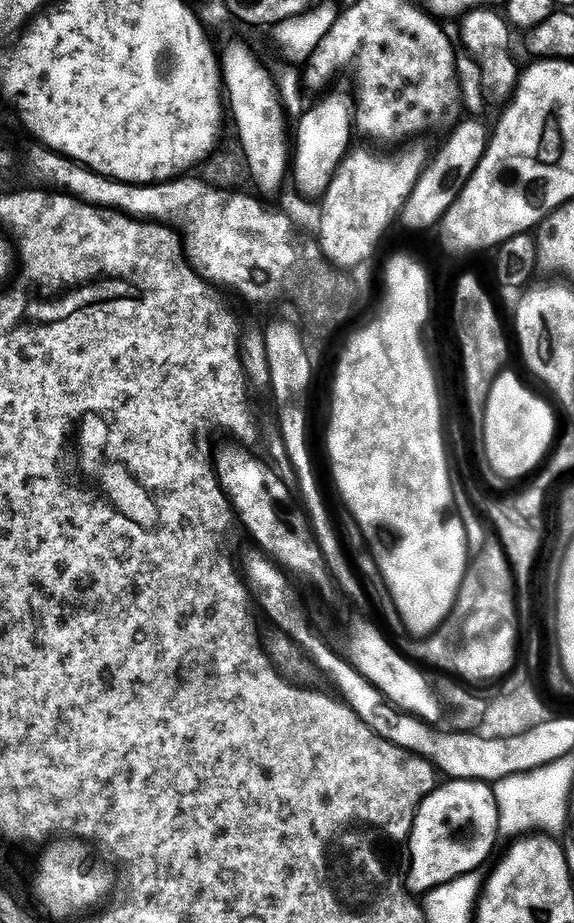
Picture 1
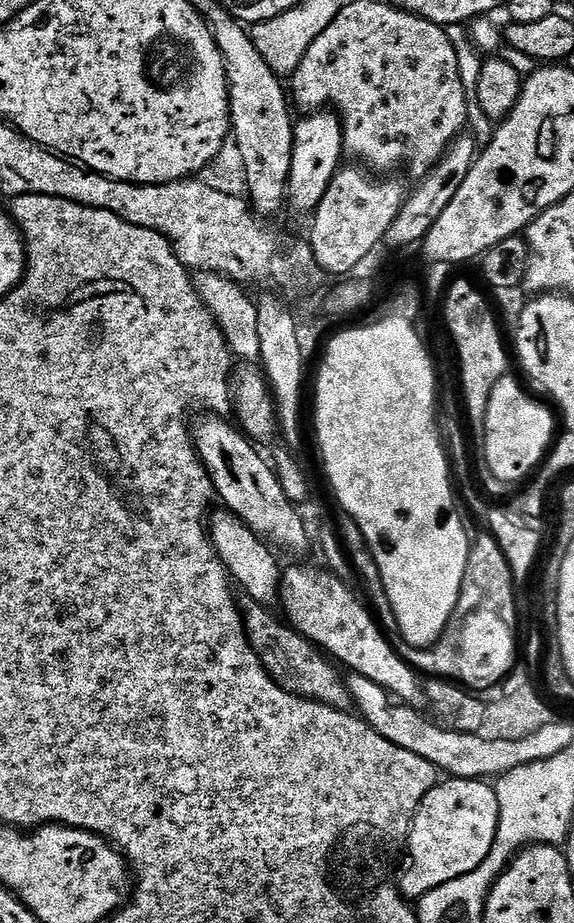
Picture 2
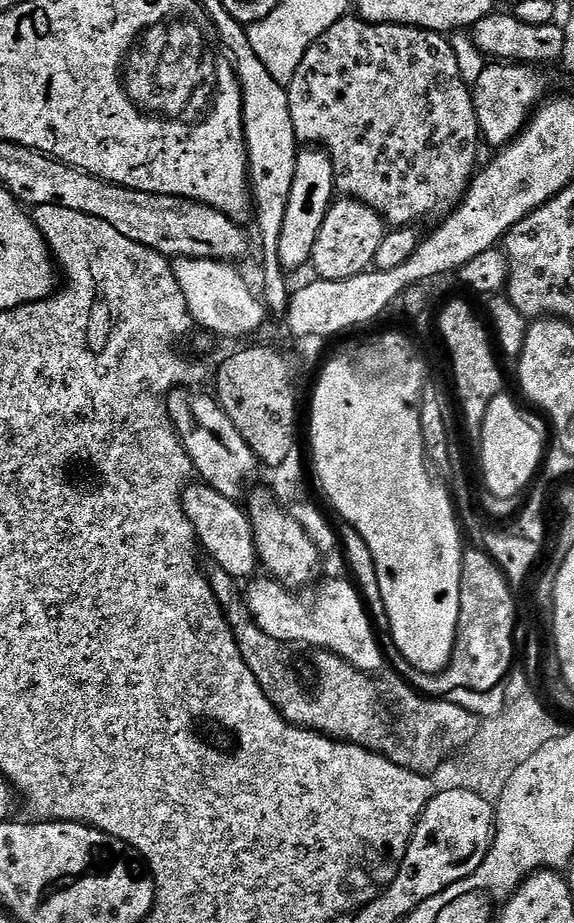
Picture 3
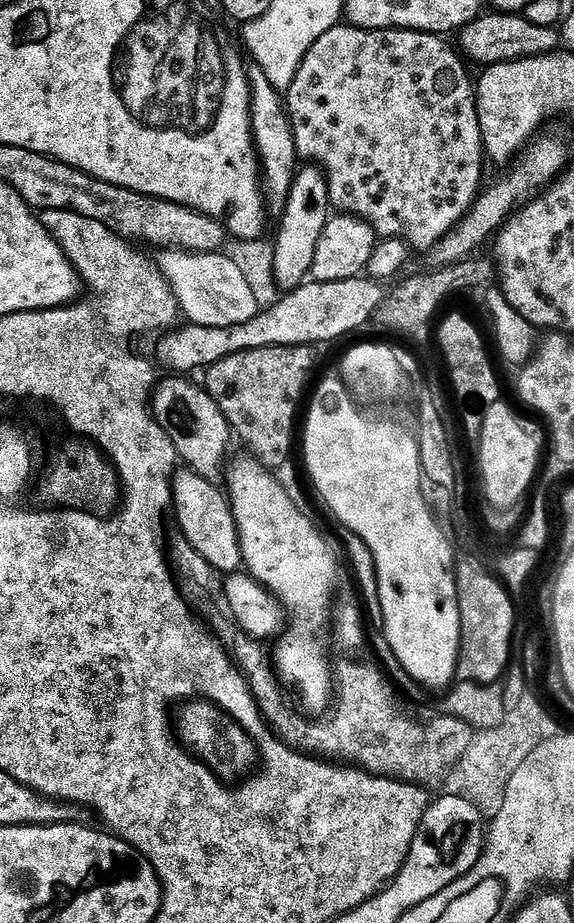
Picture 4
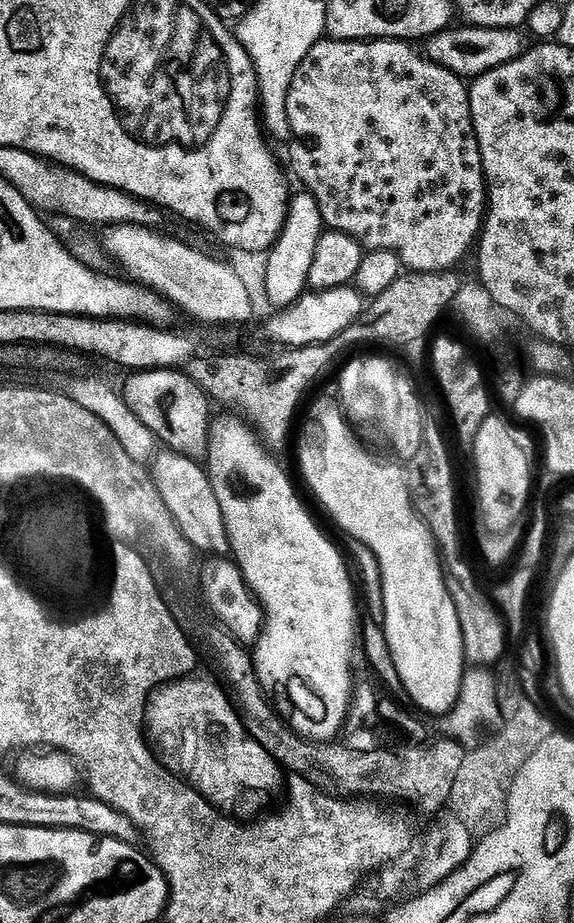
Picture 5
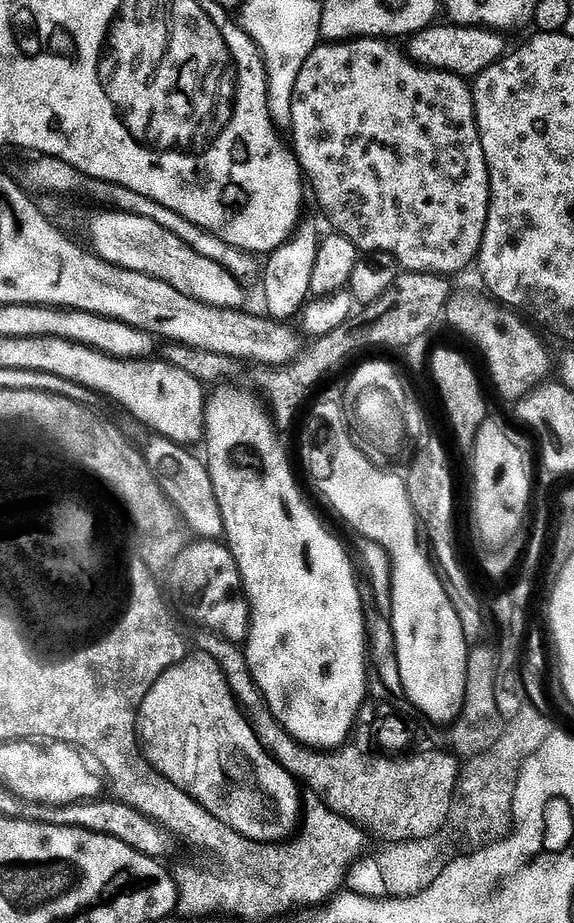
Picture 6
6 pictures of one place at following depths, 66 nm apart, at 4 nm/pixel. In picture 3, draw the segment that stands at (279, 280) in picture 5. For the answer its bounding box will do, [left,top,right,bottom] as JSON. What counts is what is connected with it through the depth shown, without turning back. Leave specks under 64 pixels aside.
[278,146,337,270]

